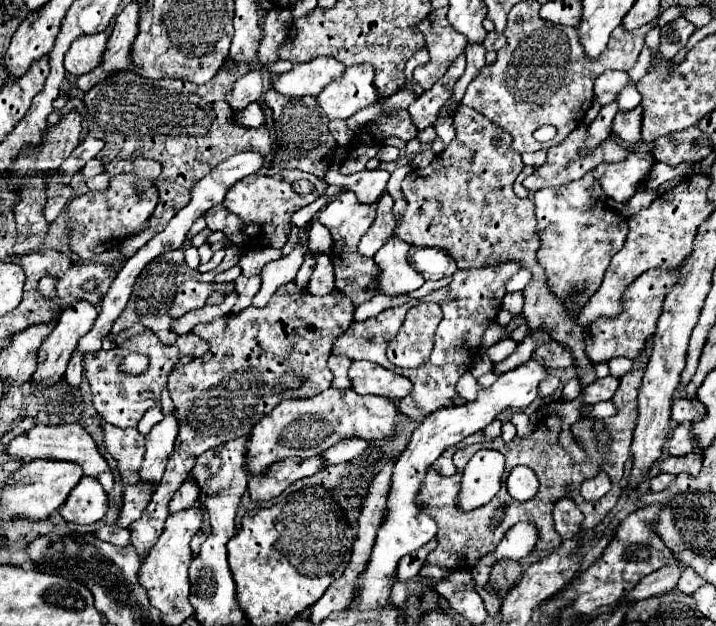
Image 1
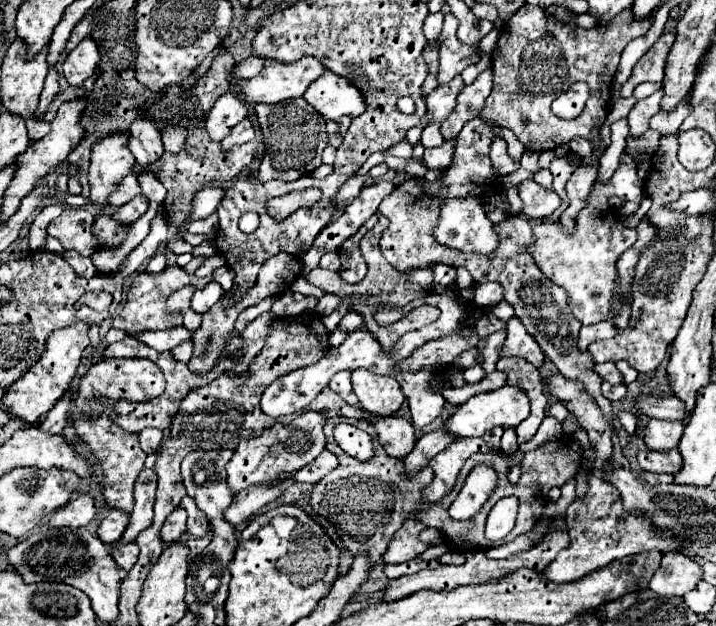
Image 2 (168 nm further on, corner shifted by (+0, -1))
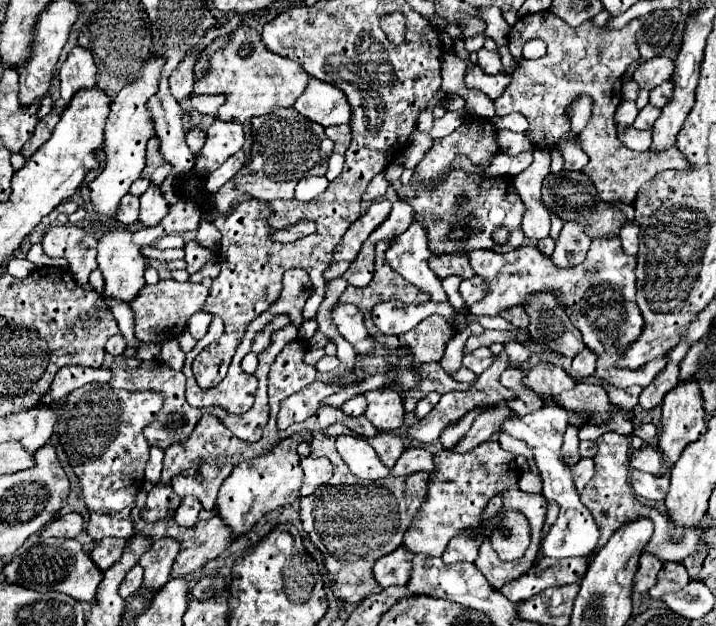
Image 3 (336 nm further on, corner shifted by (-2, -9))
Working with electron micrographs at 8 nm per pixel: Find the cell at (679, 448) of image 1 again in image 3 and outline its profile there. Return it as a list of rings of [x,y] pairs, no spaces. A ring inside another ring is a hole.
[[[641,423],[633,429],[633,435],[641,437],[645,443],[653,443],[657,437],[657,427],[653,423]]]

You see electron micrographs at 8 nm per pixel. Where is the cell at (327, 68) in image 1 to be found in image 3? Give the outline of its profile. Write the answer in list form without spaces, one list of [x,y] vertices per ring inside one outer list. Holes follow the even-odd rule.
[[[243,23],[237,25],[233,31],[229,43],[215,51],[211,59],[207,61],[207,71],[205,75],[195,83],[191,97],[195,95],[225,95],[225,103],[217,109],[213,119],[221,121],[237,121],[245,123],[251,117],[257,115],[267,115],[273,109],[279,107],[293,107],[295,99],[305,91],[309,81],[309,75],[295,63],[285,57],[279,57],[277,53],[269,51],[265,43],[261,41],[261,35],[253,27],[245,27]],[[249,39],[255,45],[253,55],[241,59],[235,49],[239,49],[241,41]]]

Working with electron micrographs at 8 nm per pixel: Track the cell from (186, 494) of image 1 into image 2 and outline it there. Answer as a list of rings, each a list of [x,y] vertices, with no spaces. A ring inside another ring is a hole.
[[[177,507],[167,519],[165,519],[165,525],[161,527],[161,537],[163,537],[163,543],[169,545],[173,541],[177,541],[183,531],[185,531],[185,519],[187,519],[187,513],[183,511],[183,507]]]

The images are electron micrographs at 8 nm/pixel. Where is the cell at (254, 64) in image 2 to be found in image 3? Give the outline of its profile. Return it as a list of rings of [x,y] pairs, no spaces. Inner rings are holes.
[[[199,95],[195,97],[186,97],[179,101],[183,111],[196,111],[203,115],[211,115],[217,112],[217,109],[225,102],[224,95]]]

